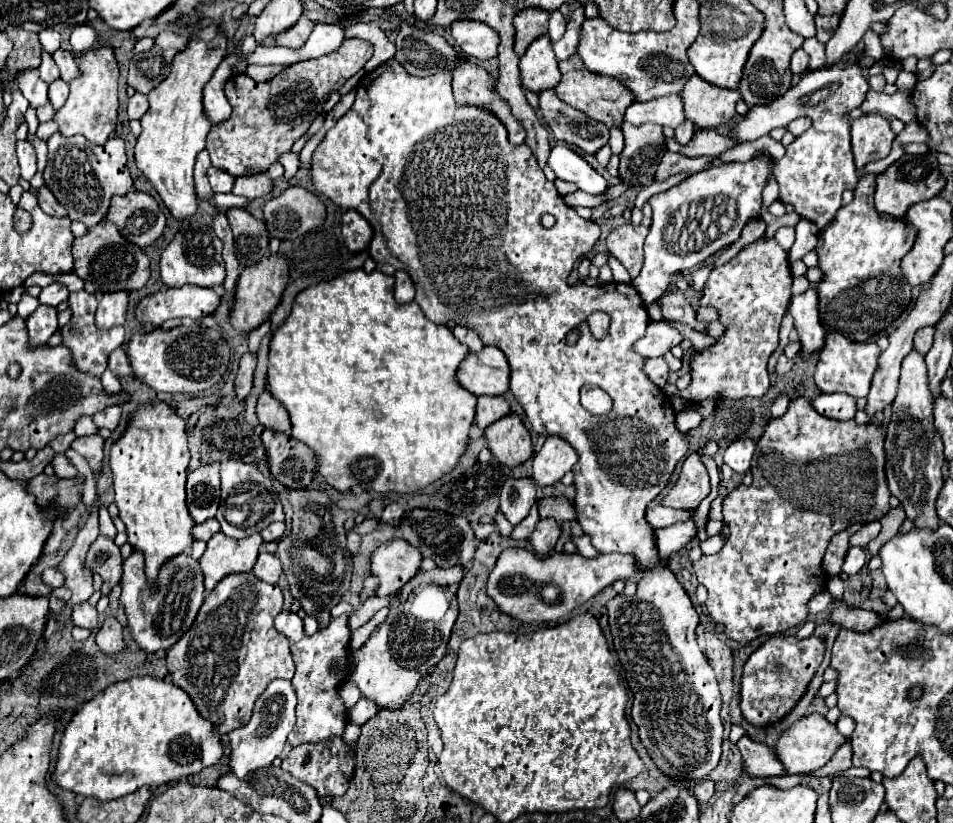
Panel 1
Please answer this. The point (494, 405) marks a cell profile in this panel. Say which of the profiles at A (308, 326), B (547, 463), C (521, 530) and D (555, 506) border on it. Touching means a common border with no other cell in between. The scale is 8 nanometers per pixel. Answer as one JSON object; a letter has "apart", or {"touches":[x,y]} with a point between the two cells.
{"A":{"touches":[475,409]},"B":"apart","C":"apart","D":"apart"}

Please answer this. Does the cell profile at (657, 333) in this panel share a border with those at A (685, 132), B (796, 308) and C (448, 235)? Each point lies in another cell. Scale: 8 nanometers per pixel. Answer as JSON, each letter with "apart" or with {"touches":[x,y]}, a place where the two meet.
{"A":"apart","B":"apart","C":{"touches":[639,339]}}

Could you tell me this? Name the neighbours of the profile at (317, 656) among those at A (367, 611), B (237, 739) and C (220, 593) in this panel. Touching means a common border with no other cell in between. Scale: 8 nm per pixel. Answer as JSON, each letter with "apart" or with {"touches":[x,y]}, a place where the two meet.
{"A":{"touches":[347,624]},"B":{"touches":[295,709]},"C":{"touches":[289,643]}}

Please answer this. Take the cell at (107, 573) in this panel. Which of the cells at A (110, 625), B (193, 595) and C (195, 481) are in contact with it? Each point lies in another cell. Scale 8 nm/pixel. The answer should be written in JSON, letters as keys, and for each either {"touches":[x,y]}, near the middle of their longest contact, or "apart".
{"A":"apart","B":{"touches":[122,571]},"C":"apart"}

